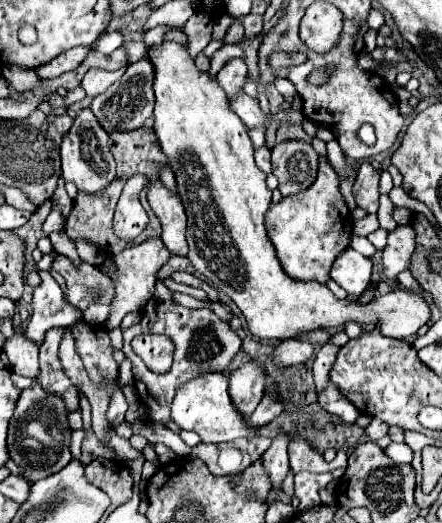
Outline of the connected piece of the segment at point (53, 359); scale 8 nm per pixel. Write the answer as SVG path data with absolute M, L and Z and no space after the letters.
M51 328L45 334L45 340L39 348L39 376L37 382L45 392L55 392L65 400L67 412L75 412L79 408L79 394L77 388L67 380L61 364L59 364L59 342L67 328Z

